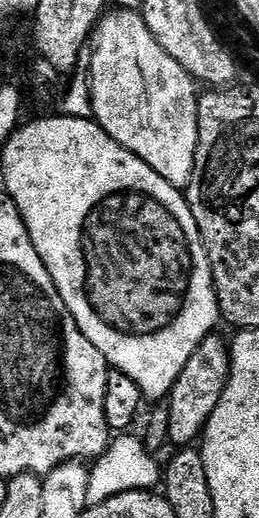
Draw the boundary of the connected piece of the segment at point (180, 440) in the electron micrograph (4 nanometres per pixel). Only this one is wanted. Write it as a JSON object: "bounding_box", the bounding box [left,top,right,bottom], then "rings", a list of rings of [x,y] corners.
{"bounding_box":[166,332,232,446],"rings":[[[213,332],[202,340],[202,344],[198,344],[194,356],[190,356],[186,368],[182,368],[182,372],[178,376],[178,380],[174,384],[171,394],[169,394],[166,399],[168,407],[170,408],[168,442],[171,443],[171,445],[188,446],[195,438],[197,441],[197,439],[203,435],[204,426],[210,420],[214,408],[218,408],[218,400],[222,396],[224,386],[228,382],[228,373],[232,371],[232,351],[229,343],[227,341],[223,342],[218,335],[219,333]]]}

